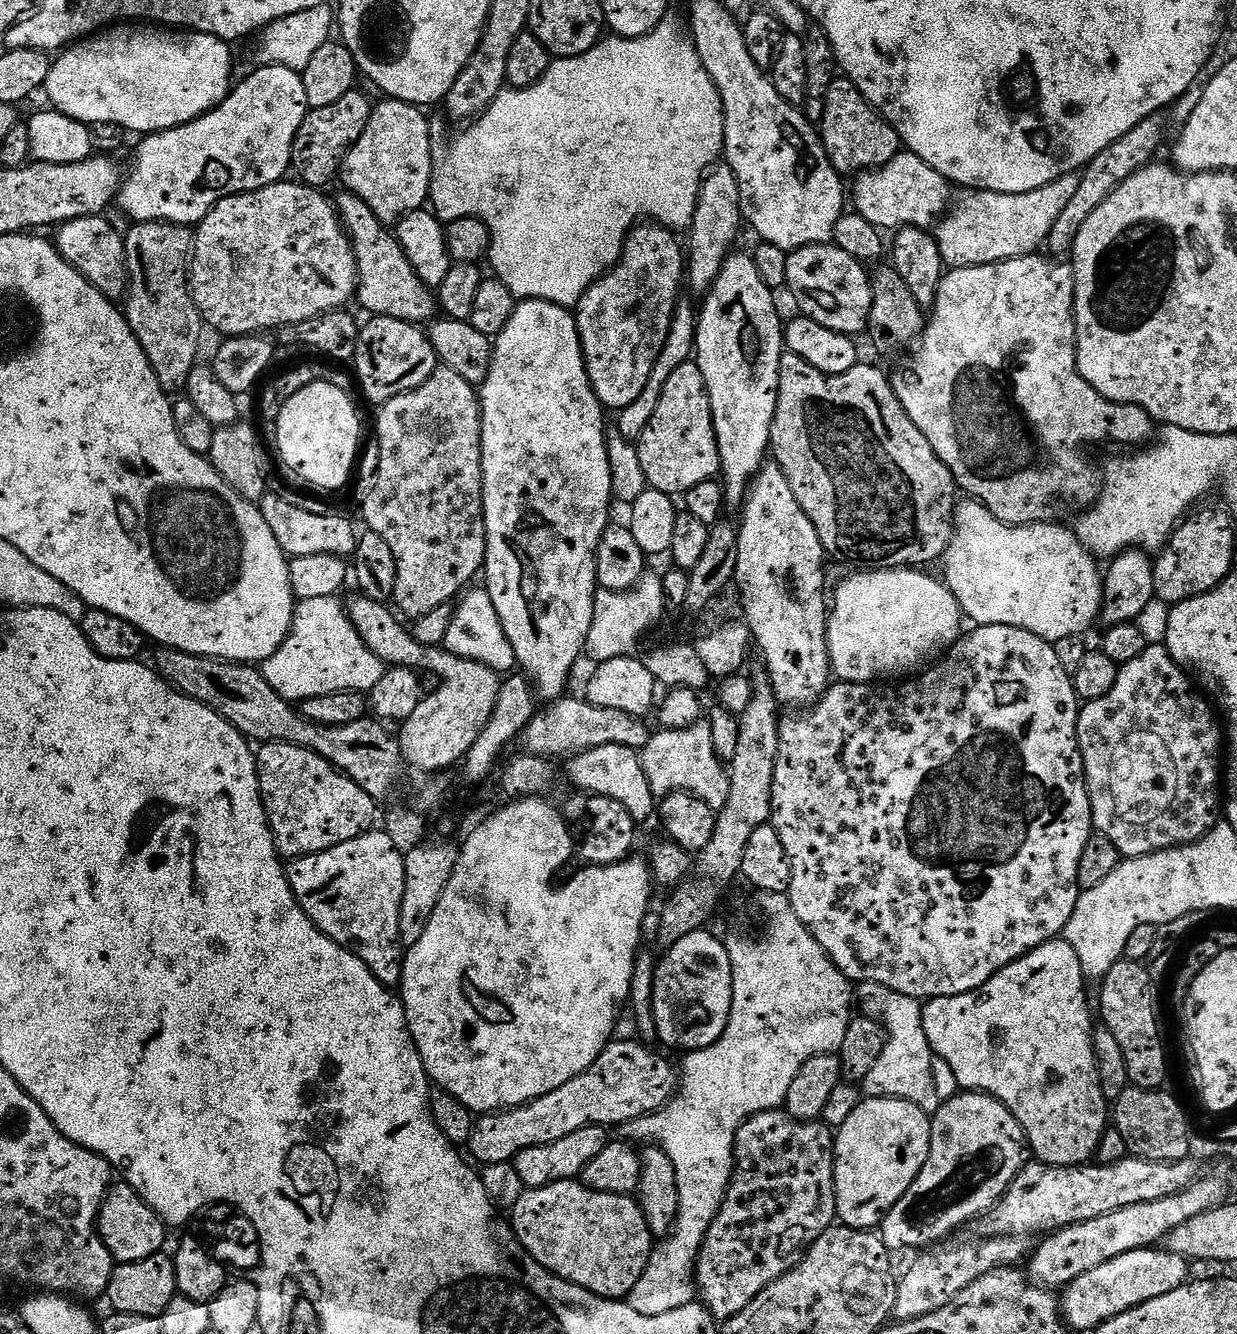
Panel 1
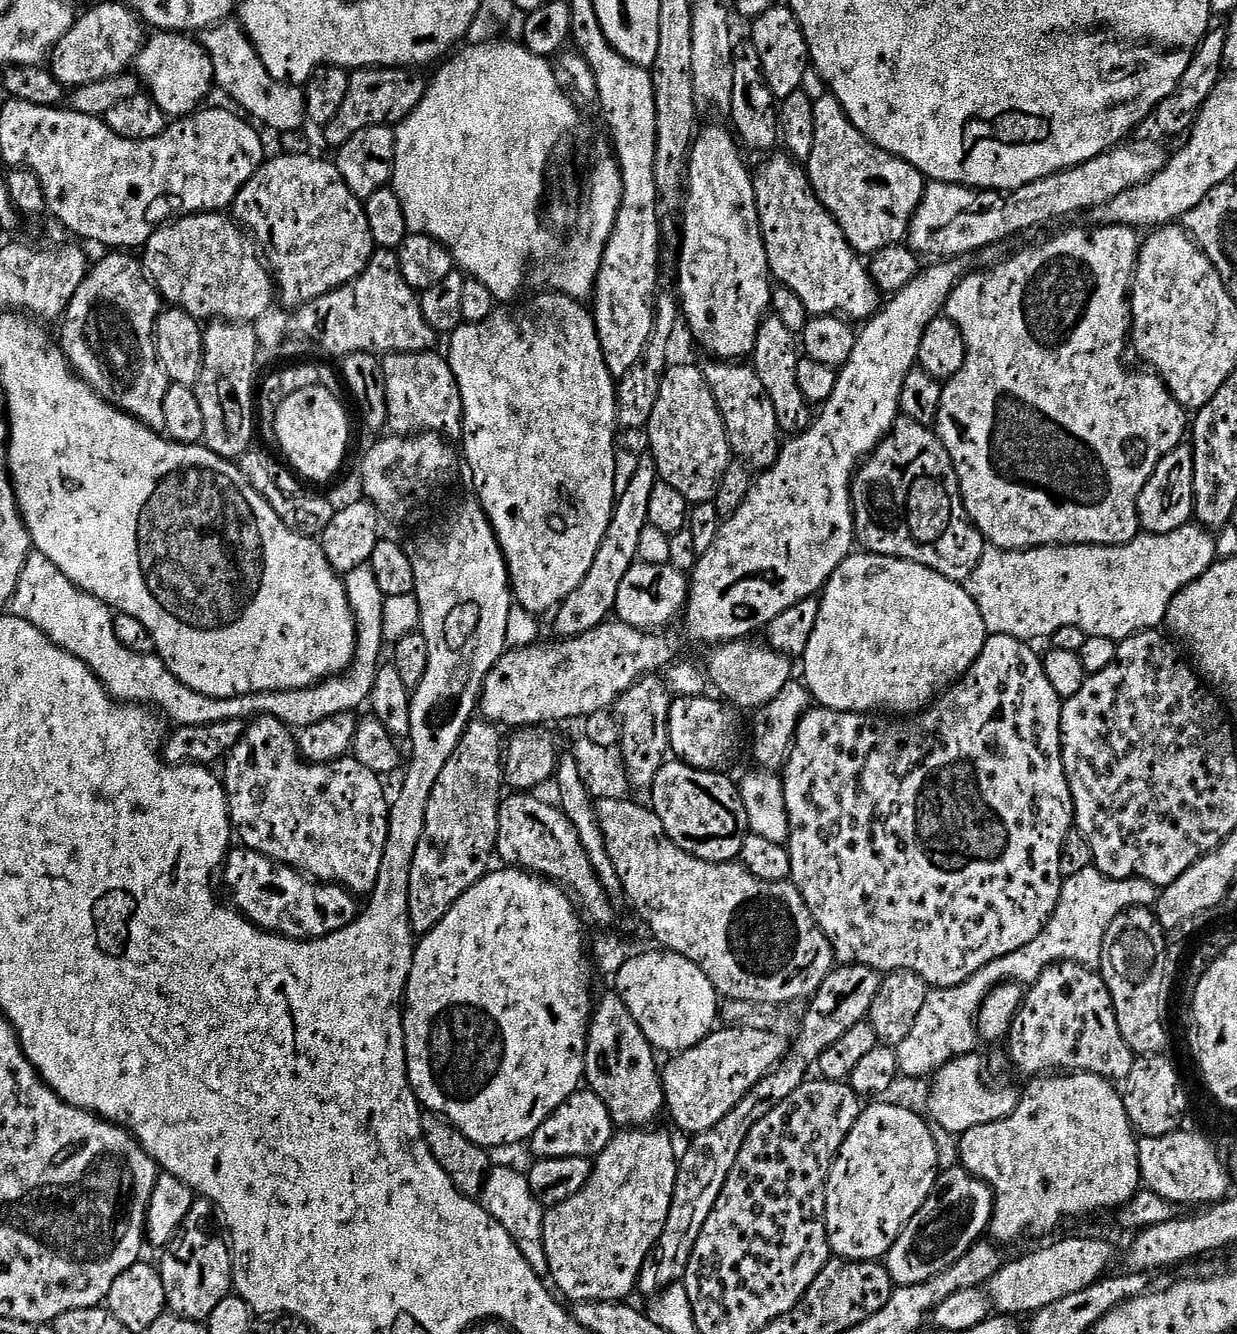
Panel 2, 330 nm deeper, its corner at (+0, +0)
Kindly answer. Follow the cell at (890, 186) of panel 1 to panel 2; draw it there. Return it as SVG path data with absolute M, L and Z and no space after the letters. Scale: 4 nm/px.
M1117 146L1090 162L1082 162L1065 172L1030 182L1012 192L993 192L965 188L962 184L932 182L925 187L918 210L912 215L907 243L913 252L927 258L964 258L967 252L988 248L999 240L1008 240L1019 232L1040 228L1051 220L1072 216L1075 212L1091 213L1093 208L1118 198L1122 190L1136 188L1158 174L1168 163L1169 153L1160 146Z

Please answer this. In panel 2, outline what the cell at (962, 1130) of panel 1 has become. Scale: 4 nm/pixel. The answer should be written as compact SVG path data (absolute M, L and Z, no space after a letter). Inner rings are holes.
M962 1166L941 1171L928 1201L906 1222L887 1254L886 1267L893 1285L926 1282L954 1266L983 1237L980 1235L989 1231L992 1212L993 1194L988 1184L969 1175ZM964 1203L968 1208L956 1208Z

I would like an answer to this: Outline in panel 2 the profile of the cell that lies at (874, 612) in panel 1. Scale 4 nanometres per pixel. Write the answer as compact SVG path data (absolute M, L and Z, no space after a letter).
M849 554L834 570L828 583L822 589L818 622L814 625L814 634L810 634L810 646L806 646L806 654L802 657L804 664L803 683L806 685L811 699L819 707L833 708L835 712L863 712L865 714L895 714L900 718L908 718L919 714L929 707L941 694L948 691L953 684L965 676L972 668L972 663L982 654L984 644L990 635L987 626L982 622L982 614L970 598L967 587L955 580L947 580L942 574L930 570L921 564L909 560L899 560L893 556L873 556L871 554Z

